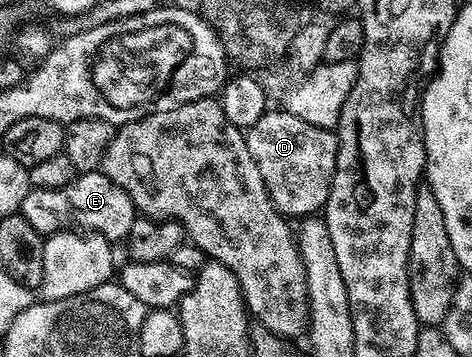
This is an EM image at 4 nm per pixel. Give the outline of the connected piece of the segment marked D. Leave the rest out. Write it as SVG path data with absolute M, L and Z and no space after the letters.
M269 109L245 134L247 148L261 169L267 191L285 217L309 217L326 206L339 151L338 136L332 130L314 126L285 110Z

